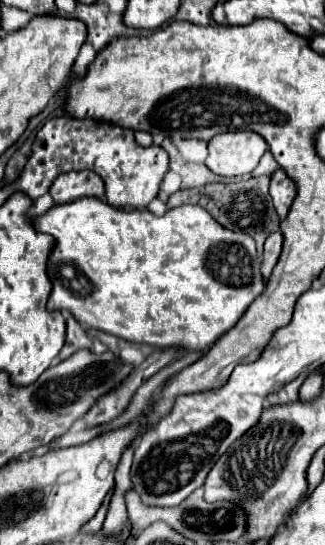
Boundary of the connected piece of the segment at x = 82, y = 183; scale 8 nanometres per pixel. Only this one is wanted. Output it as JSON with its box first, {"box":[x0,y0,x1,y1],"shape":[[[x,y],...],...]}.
{"box":[49,171,105,203],"shape":[[[69,171],[53,181],[49,193],[55,203],[69,203],[79,197],[101,199],[105,195],[105,187],[103,179],[93,171]]]}

